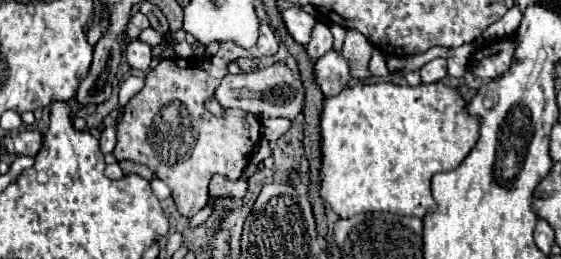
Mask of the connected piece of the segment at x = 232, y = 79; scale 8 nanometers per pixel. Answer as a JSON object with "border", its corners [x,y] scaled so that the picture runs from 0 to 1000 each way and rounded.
{"border":[[[485,247],[471,270],[456,278],[431,278],[431,286],[403,286],[385,355],[381,378],[399,417],[428,417],[435,432],[449,432],[463,463],[474,456],[528,456],[531,432],[538,432],[542,409],[542,332],[535,301],[524,301],[510,247]]]}

